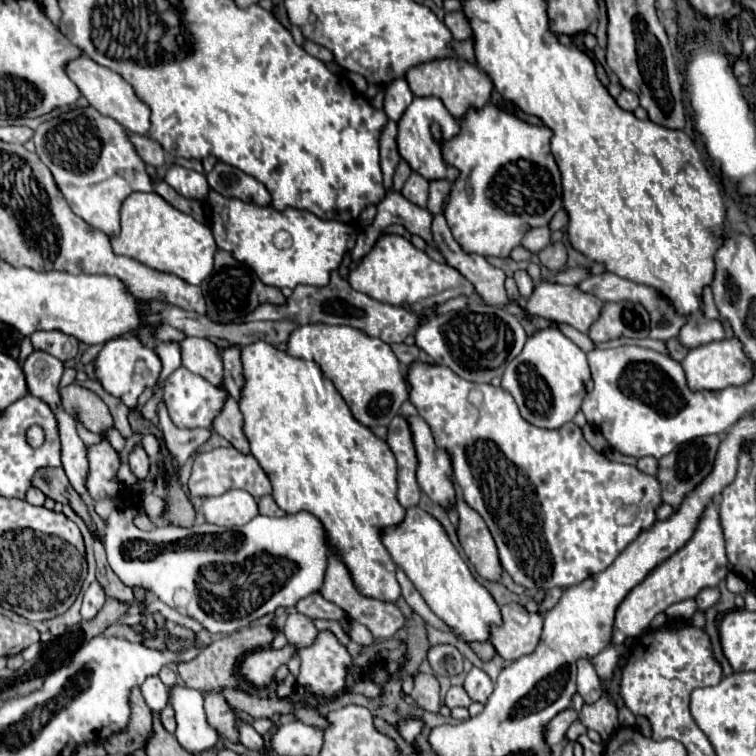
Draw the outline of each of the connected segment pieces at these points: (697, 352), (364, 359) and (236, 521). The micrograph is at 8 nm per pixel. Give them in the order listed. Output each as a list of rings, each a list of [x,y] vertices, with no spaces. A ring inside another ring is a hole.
[[[718,340],[704,346],[698,346],[686,354],[682,360],[682,368],[686,372],[686,382],[692,392],[700,390],[722,390],[726,386],[742,386],[752,378],[752,364],[746,358],[740,342],[732,340]]]
[[[304,324],[298,326],[290,338],[286,352],[294,358],[314,360],[326,378],[332,380],[338,394],[348,404],[352,416],[364,426],[388,426],[400,406],[406,402],[408,392],[400,374],[400,362],[392,348],[380,338],[368,338],[352,326],[330,324]]]
[[[228,490],[216,498],[204,498],[204,518],[216,526],[240,526],[250,522],[256,514],[256,500],[246,490]]]

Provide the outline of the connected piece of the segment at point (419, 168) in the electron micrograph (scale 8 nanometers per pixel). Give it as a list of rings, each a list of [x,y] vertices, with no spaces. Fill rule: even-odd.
[[[414,96],[406,114],[398,122],[398,150],[400,150],[400,156],[412,166],[412,170],[418,172],[420,176],[424,176],[426,180],[444,178],[448,182],[454,182],[460,172],[454,166],[448,166],[448,162],[444,162],[442,142],[456,138],[456,134],[460,134],[460,124],[456,118],[450,116],[450,112],[444,108],[444,104],[438,98],[416,98]],[[432,122],[436,122],[440,126],[442,140],[434,140],[432,130],[430,130]]]

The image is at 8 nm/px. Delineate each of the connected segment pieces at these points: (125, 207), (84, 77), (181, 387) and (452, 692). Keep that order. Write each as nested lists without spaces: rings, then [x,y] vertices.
[[[134,192],[122,202],[122,230],[118,238],[110,238],[112,248],[120,256],[142,262],[158,272],[176,274],[188,284],[200,284],[214,266],[216,242],[212,230],[206,224],[196,222],[192,216],[176,210],[156,192]]]
[[[82,54],[78,60],[72,60],[66,66],[68,76],[76,82],[76,86],[80,88],[82,96],[90,102],[92,108],[96,108],[102,116],[110,116],[114,118],[118,124],[122,124],[126,130],[140,134],[140,136],[150,136],[150,106],[144,104],[136,92],[132,90],[132,86],[116,72],[96,64],[92,58],[88,58],[86,54]]]
[[[178,368],[176,372],[172,372],[166,382],[164,382],[164,402],[168,406],[168,414],[172,418],[172,422],[178,428],[210,428],[212,426],[212,418],[216,418],[216,414],[220,414],[220,410],[224,408],[224,402],[228,398],[226,390],[220,390],[216,386],[212,386],[208,380],[200,378],[198,374],[192,374],[188,368]]]
[[[452,686],[452,688],[448,690],[444,702],[446,702],[448,708],[456,708],[456,706],[470,706],[470,704],[472,704],[472,700],[468,698],[468,694],[466,694],[466,690],[464,690],[462,686]]]

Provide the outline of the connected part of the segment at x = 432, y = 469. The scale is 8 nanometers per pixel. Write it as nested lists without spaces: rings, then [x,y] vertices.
[[[408,416],[408,424],[412,426],[412,442],[416,448],[416,458],[418,458],[416,476],[418,476],[420,488],[436,504],[444,508],[450,502],[454,504],[456,494],[450,482],[450,474],[452,474],[450,456],[436,446],[428,424],[420,416]]]

